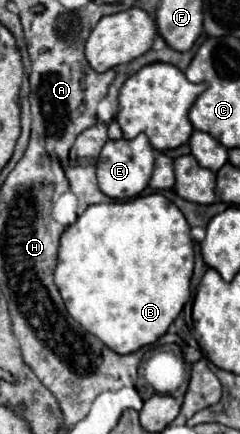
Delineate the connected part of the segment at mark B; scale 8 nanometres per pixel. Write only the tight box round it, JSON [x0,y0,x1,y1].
[55,193,193,355]

